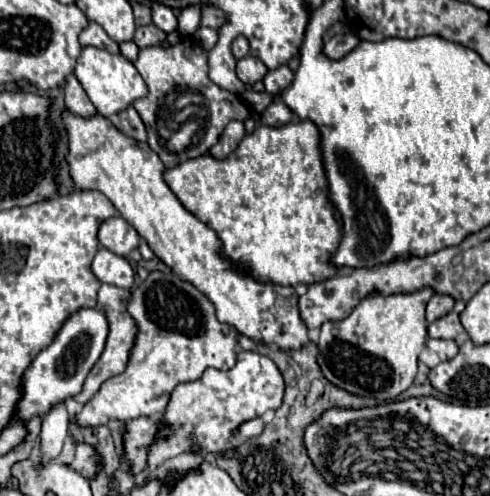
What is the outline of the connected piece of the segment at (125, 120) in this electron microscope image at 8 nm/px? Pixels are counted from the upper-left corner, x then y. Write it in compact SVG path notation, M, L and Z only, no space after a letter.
M132 106L118 112L118 114L114 114L110 120L124 136L134 138L136 142L146 142L146 128L144 128L138 112Z

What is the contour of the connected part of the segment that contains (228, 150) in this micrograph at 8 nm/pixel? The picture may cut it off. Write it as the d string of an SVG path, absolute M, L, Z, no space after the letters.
M238 120L230 122L230 124L224 128L224 132L222 132L220 142L216 142L216 144L210 148L212 158L226 158L228 154L232 154L232 152L238 148L238 144L240 144L240 140L242 140L244 136L246 136L244 124L238 122Z

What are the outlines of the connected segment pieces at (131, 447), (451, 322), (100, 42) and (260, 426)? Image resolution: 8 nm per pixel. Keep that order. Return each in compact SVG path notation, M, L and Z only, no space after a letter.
M134 418L126 424L124 432L124 460L122 466L130 474L138 474L148 464L148 446L154 442L156 434L162 430L160 420L152 418Z
M450 312L442 318L438 318L436 322L428 324L428 338L456 338L464 332L462 324L460 324L460 318L456 312Z
M90 22L88 28L80 34L80 44L82 44L82 46L96 46L96 48L108 50L110 54L118 54L118 52L120 52L118 44L104 32L104 28L98 26L96 22Z
M252 418L252 420L242 422L242 424L238 426L234 438L236 438L236 440L248 440L248 438L258 436L262 430L264 430L264 422L262 422L262 418Z

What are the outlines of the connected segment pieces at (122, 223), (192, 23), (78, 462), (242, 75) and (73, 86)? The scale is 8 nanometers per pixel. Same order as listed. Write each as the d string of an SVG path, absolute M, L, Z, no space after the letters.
M112 216L100 226L98 240L110 252L118 256L128 256L134 248L138 248L140 234L122 216Z
M188 6L178 16L180 34L194 34L200 26L200 6Z
M74 442L74 460L68 464L68 468L92 480L100 472L100 466L102 466L102 456L94 450L92 444Z
M246 56L246 58L238 60L238 64L236 64L236 74L238 74L238 78L240 78L244 84L250 84L250 86L252 86L254 82L262 80L266 72L268 72L268 68L264 66L264 62L260 62L260 60L254 58L254 56Z
M68 76L64 84L64 96L66 96L66 108L82 118L92 118L98 114L98 110L92 106L90 98L86 96L84 88L76 80L76 76Z

